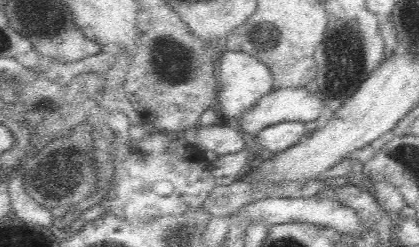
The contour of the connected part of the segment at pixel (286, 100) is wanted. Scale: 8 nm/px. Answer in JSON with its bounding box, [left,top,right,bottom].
[240,88,328,134]

